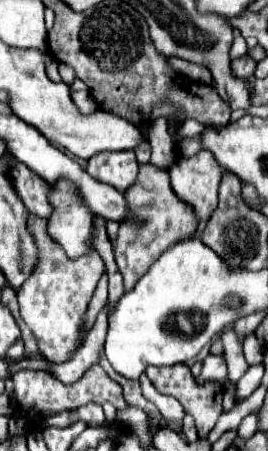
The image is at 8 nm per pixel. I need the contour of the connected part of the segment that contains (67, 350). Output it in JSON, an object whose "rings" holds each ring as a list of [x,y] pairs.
{"rings":[[[28,214],[28,230],[38,248],[38,264],[18,292],[20,314],[32,330],[32,334],[36,336],[40,352],[50,362],[62,364],[70,360],[84,344],[84,316],[94,294],[94,288],[104,272],[104,260],[98,256],[96,248],[90,248],[80,258],[68,258],[64,248],[50,238],[48,220],[36,214]]]}

